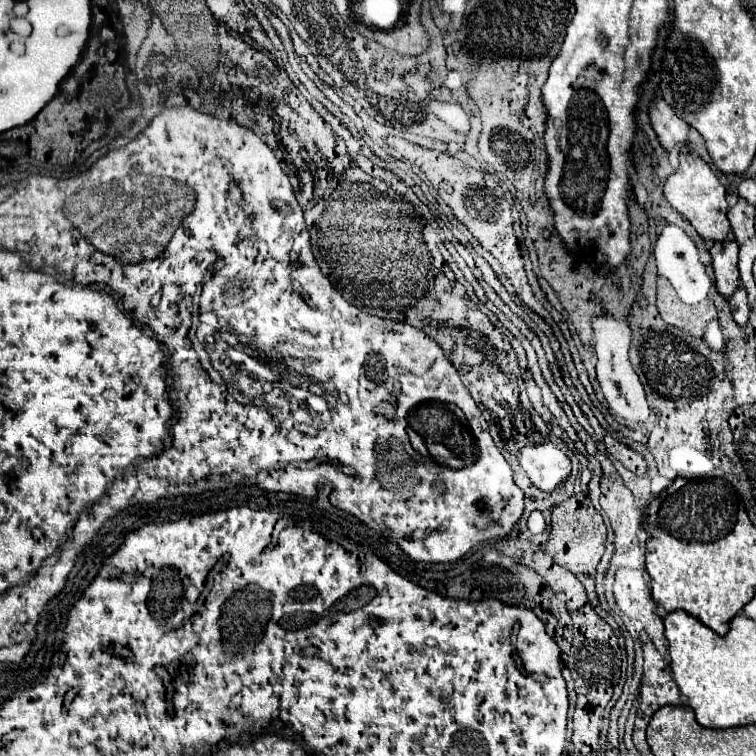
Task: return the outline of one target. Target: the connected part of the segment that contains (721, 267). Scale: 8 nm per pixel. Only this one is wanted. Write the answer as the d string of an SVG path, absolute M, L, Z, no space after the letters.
M734 240L714 242L710 248L712 266L716 272L716 286L724 298L730 298L732 290L740 286L738 278L738 244Z

